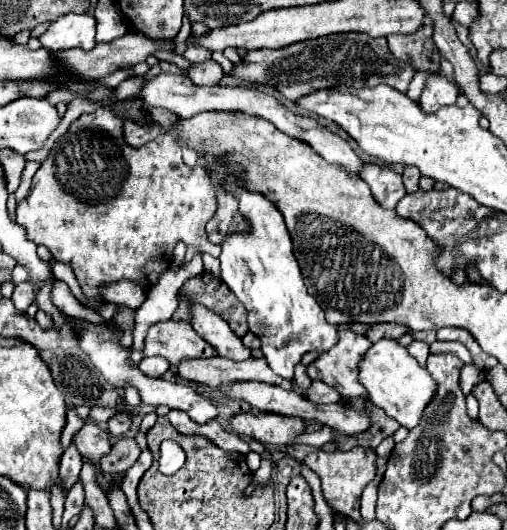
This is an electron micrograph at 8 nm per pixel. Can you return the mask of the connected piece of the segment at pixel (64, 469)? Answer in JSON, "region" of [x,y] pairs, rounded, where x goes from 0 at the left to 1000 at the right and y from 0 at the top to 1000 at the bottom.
{"region":[[[138,840],[118,866],[118,908],[130,926],[138,926],[138,919],[154,908],[158,885],[162,885],[162,858],[146,840]]]}

